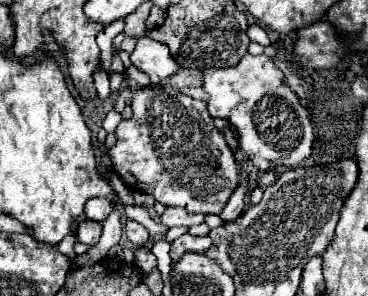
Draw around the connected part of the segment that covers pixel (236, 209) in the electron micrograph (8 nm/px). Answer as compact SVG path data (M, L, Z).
M240 169L240 185L228 199L224 211L220 213L222 221L234 221L236 217L242 215L242 211L246 209L246 199L244 199L246 193L248 193L248 173L246 173L246 169Z

